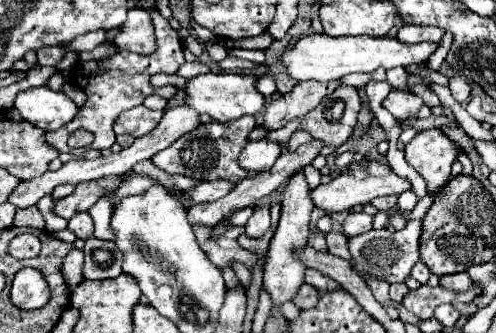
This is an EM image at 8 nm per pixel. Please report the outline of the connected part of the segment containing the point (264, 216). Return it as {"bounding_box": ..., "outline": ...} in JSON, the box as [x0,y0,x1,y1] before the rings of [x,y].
{"bounding_box":[244,206,270,238],"outline":[[[258,206],[244,228],[246,228],[246,236],[260,238],[270,228],[270,208],[268,206]]]}

